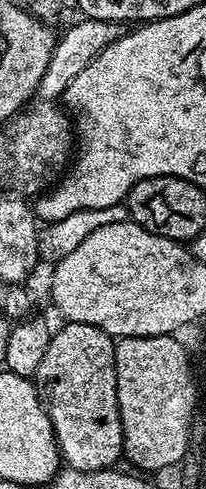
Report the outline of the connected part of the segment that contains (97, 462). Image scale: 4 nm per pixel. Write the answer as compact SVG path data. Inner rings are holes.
M70 321L61 326L49 336L46 355L35 376L42 386L42 400L54 427L56 446L60 448L63 464L70 468L78 471L113 468L115 461L119 462L124 455L113 338L86 323Z

